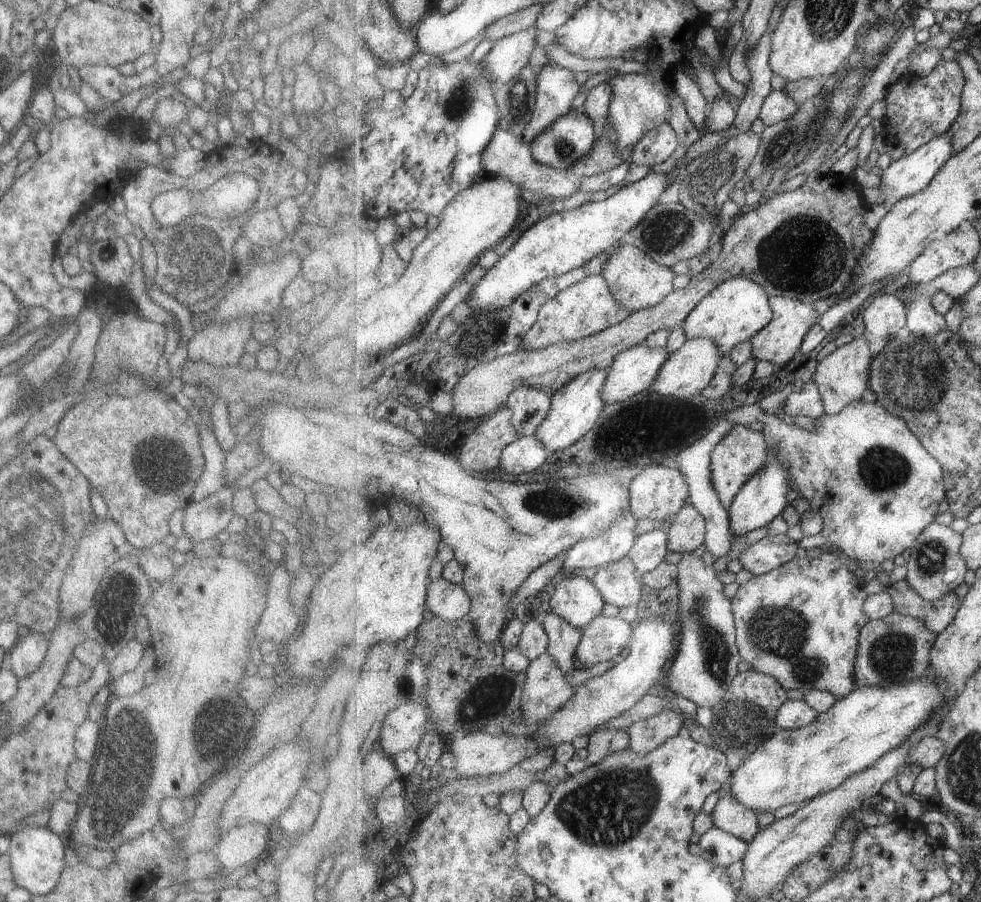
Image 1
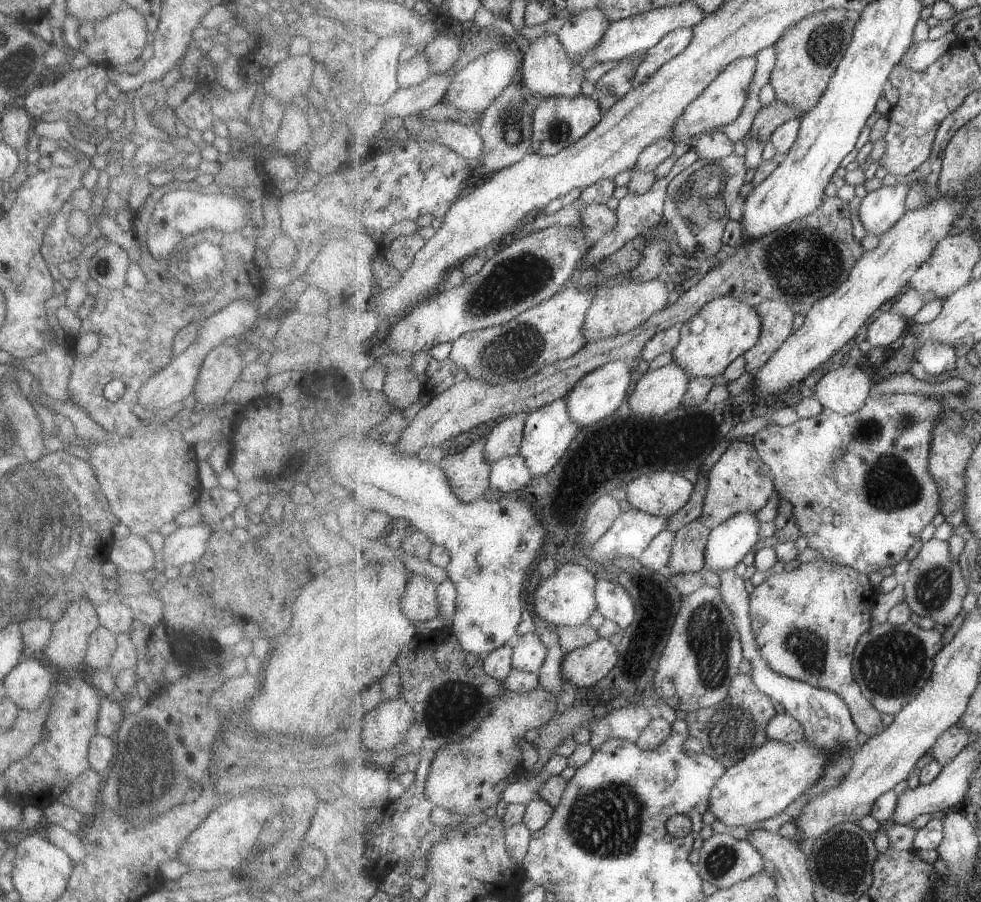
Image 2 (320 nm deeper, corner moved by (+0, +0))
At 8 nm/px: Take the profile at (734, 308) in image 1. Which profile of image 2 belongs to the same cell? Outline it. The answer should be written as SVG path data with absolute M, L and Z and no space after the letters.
M726 296L712 300L699 314L683 325L679 344L671 353L673 362L685 368L693 379L722 379L733 361L743 357L760 341L762 324L756 307L745 300Z

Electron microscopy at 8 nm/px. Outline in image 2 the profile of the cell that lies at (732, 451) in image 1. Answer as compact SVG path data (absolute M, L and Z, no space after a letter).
M739 439L722 454L721 458L712 466L707 475L708 491L704 500L701 519L713 530L716 526L728 521L732 516L743 511L759 512L767 506L769 498L776 492L774 476L770 466L765 464L759 450L752 443Z

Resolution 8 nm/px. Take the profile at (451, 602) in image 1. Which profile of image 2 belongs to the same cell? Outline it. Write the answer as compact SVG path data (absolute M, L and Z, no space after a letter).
M414 575L408 582L401 608L407 618L419 624L440 616L440 598L437 582L423 575Z

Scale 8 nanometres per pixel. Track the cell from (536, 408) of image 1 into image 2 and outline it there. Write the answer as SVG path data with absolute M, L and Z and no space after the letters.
M523 413L515 414L492 425L493 429L487 436L485 445L485 458L490 463L520 454L526 418L527 415Z

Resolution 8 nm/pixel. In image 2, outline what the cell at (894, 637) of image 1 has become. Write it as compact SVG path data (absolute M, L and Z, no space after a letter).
M911 621L901 626L885 622L872 626L861 636L854 652L856 681L883 715L898 715L908 702L916 700L929 682L936 665L936 654L944 647L941 629L925 630Z

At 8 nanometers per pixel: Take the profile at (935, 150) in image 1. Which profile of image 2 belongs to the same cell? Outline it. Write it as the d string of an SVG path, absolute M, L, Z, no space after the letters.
M906 178L898 179L895 185L871 191L861 200L858 218L867 232L881 237L904 217L910 184Z

